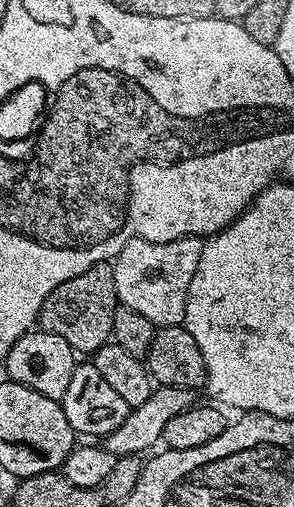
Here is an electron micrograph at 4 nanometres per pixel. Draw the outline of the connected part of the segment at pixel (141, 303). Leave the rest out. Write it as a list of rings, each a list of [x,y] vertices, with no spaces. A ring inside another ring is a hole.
[[[135,236],[111,261],[117,301],[134,310],[134,314],[142,314],[151,324],[183,325],[190,278],[194,278],[194,270],[198,270],[203,249],[199,236],[183,236],[174,242],[150,242]]]

